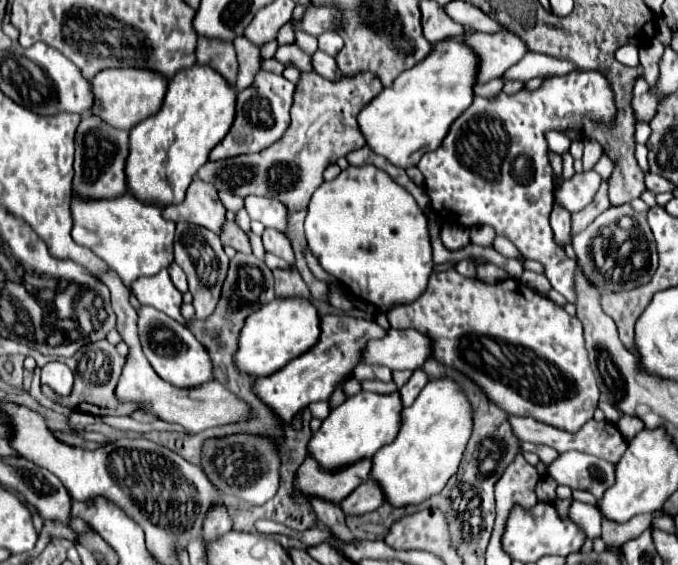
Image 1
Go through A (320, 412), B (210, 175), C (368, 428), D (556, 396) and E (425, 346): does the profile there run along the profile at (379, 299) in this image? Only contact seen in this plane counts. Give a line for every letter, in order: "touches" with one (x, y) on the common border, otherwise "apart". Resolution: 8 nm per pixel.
A: apart
B: touches (313, 193)
C: apart
D: touches (421, 293)
E: apart

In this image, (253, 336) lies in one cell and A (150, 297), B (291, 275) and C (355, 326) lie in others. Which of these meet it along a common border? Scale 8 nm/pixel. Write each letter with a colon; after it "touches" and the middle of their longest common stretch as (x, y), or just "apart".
A: apart
B: touches (293, 296)
C: touches (300, 354)

